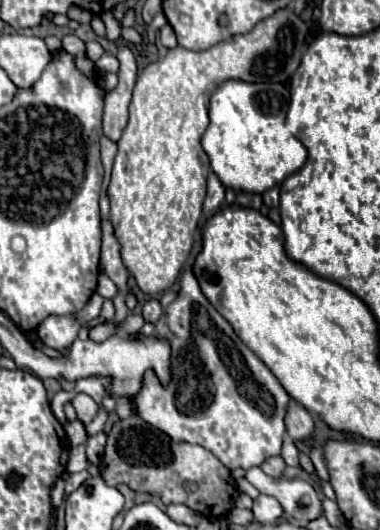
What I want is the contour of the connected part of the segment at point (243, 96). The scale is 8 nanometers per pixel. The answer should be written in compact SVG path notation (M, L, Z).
M226 80L216 88L210 98L210 124L202 136L202 148L210 158L212 172L218 176L224 188L232 188L234 192L264 194L306 164L308 152L304 144L300 144L300 140L296 140L284 126L288 102L290 92L284 84L244 84L238 80Z

